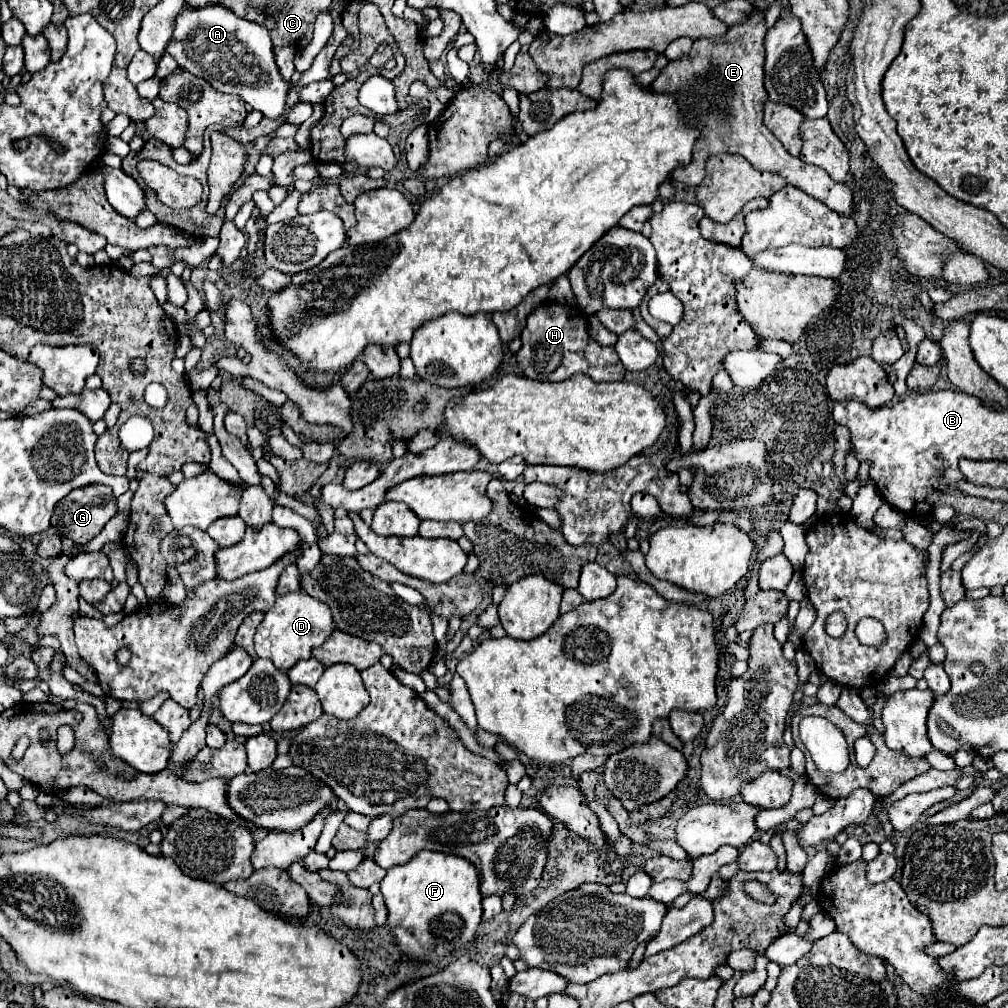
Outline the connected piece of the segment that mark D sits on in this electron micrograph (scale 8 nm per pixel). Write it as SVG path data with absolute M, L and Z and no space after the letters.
M293 591L289 595L277 595L275 605L265 613L263 621L255 631L255 653L257 657L271 659L281 671L287 671L297 659L309 659L311 649L323 645L333 633L335 625L331 611L325 603L313 599L305 591Z

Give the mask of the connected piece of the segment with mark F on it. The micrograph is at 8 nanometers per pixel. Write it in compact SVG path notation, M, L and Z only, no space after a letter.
M421 851L405 865L395 865L387 871L381 881L381 893L387 905L387 925L391 929L391 937L397 943L399 951L411 959L421 963L433 963L461 949L469 941L475 939L477 927L483 917L481 895L479 895L479 875L477 869L457 855L437 853L437 851Z

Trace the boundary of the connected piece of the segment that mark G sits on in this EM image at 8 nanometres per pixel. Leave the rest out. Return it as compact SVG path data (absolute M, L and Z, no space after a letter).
M87 485L87 487L73 489L61 503L57 503L57 511L53 513L51 525L57 527L61 535L65 535L65 537L73 539L75 543L83 545L83 543L91 541L115 513L117 513L117 501L115 501L113 493L109 491L109 487Z

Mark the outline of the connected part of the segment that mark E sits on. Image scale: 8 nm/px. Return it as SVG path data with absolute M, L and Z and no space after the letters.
M753 13L745 25L733 25L725 39L697 39L697 43L693 43L693 51L685 55L685 59L669 63L653 81L653 93L675 95L683 119L701 131L695 141L691 163L677 167L671 177L679 183L699 187L705 177L705 159L709 155L737 153L743 155L757 171L777 173L789 185L823 201L841 217L851 217L853 191L843 183L833 183L825 169L807 165L799 157L789 155L781 141L777 141L763 125L763 105L767 101L767 91L763 87L765 35L767 27L763 15Z

